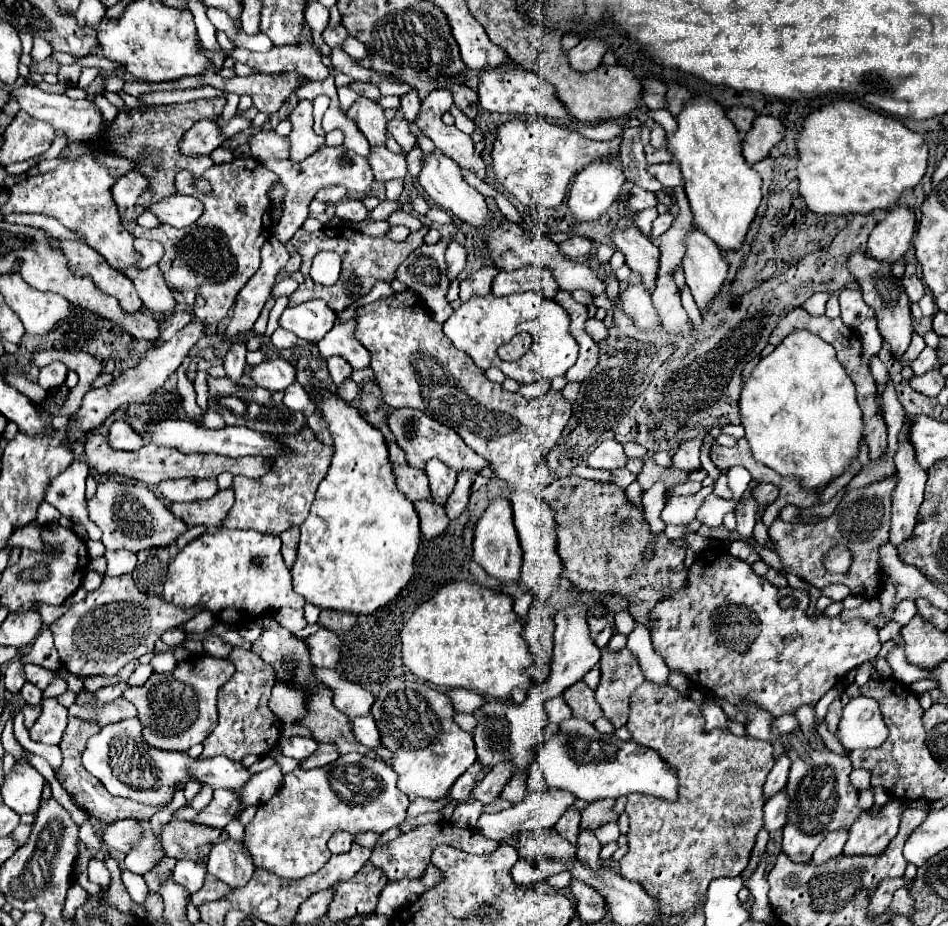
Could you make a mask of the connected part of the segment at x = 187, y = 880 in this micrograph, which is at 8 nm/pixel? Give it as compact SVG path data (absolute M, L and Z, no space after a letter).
M178 861L176 863L176 873L174 873L174 879L176 883L180 883L188 893L196 893L202 883L204 883L204 867L200 867L198 863L194 861Z

